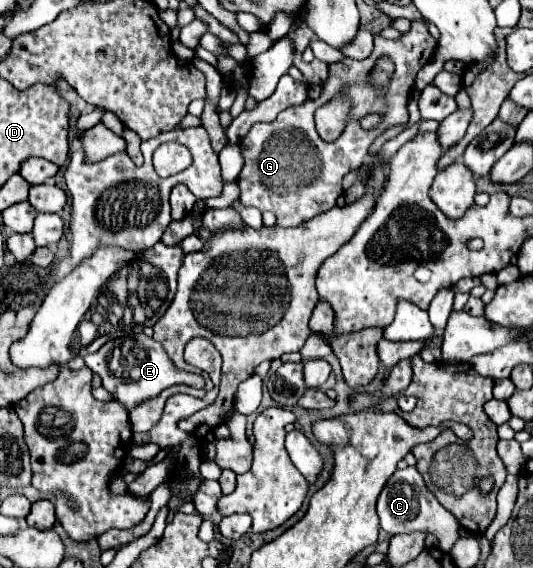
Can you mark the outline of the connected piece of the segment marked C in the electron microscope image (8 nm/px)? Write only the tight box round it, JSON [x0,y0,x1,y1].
[376,466,460,552]

